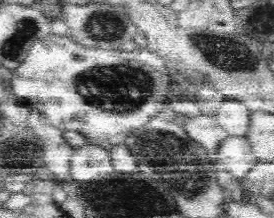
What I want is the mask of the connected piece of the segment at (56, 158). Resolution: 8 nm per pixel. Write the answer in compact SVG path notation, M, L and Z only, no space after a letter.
M37 110L28 112L28 122L33 128L33 134L43 143L45 166L53 172L57 180L65 180L71 184L69 158L74 148L66 141L64 131L45 120Z

